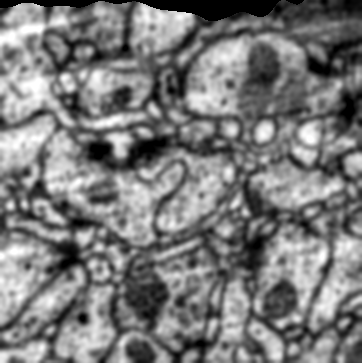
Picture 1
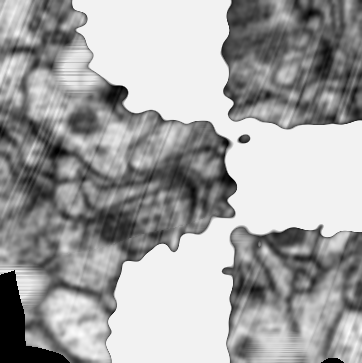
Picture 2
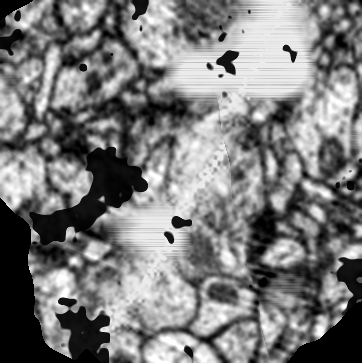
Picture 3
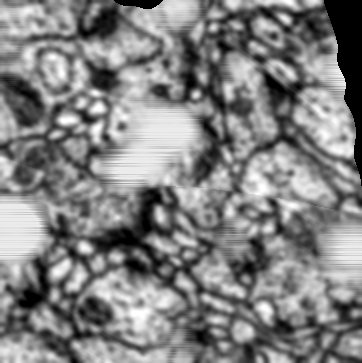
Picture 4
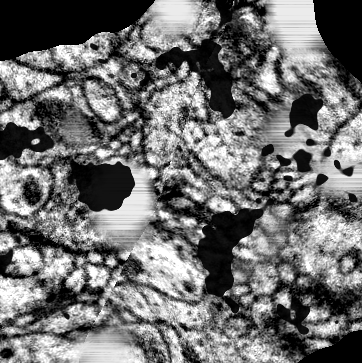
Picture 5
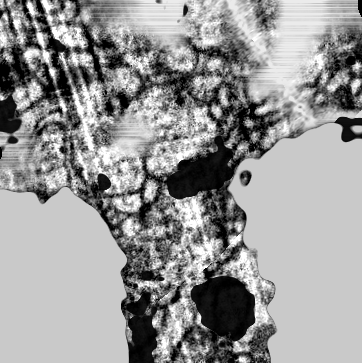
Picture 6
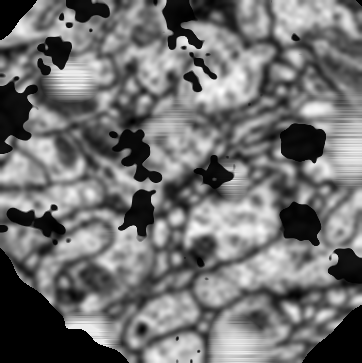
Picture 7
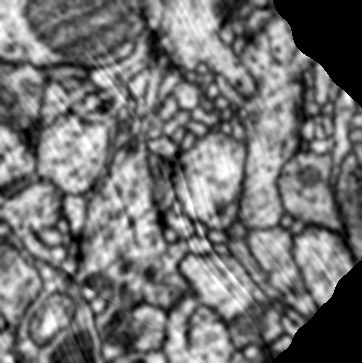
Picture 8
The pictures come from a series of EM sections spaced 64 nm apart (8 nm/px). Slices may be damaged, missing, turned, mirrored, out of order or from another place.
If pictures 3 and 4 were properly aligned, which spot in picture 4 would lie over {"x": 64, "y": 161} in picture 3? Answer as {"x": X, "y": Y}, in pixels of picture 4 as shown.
{"x": 180, "y": 56}

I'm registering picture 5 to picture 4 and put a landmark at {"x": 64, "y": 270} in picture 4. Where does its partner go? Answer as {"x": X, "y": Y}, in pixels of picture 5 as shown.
{"x": 80, "y": 280}

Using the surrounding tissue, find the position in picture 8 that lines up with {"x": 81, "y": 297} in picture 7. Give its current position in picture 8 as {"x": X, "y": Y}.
{"x": 270, "y": 343}

